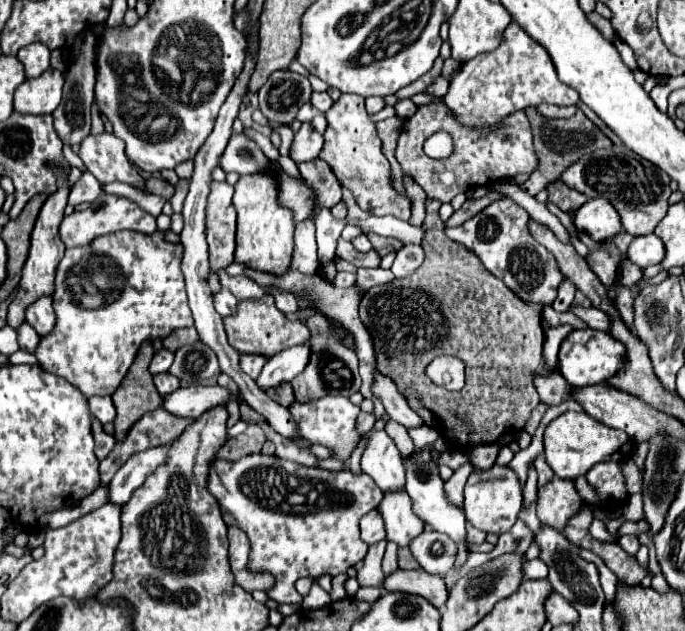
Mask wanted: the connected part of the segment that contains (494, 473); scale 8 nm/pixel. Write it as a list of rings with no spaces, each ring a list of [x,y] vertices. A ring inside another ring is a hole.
[[[492,465],[486,471],[474,471],[468,477],[468,483],[464,487],[464,513],[466,519],[482,529],[484,533],[506,533],[512,529],[512,525],[518,519],[518,513],[522,509],[522,485],[520,479],[510,467],[506,465]]]

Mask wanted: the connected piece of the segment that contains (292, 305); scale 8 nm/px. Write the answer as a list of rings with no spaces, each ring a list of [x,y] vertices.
[[[270,287],[268,291],[270,291],[270,295],[274,295],[276,307],[278,307],[282,313],[298,313],[298,311],[300,311],[298,301],[294,299],[294,295],[290,295],[290,293],[286,293],[286,291],[280,291],[280,289],[276,289],[276,287]]]

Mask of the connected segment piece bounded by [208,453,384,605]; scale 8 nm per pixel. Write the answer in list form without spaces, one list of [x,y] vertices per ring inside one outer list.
[[[246,455],[238,461],[224,461],[216,459],[210,467],[210,493],[218,499],[222,519],[226,525],[236,525],[242,529],[252,545],[250,553],[250,567],[254,571],[270,571],[276,577],[272,591],[268,597],[276,603],[290,603],[300,605],[302,597],[298,595],[294,583],[300,577],[320,577],[320,575],[338,575],[346,573],[348,567],[354,567],[358,561],[366,557],[368,545],[360,539],[358,521],[368,511],[376,509],[382,501],[382,489],[376,487],[370,475],[352,475],[350,471],[332,473],[326,469],[304,467],[288,459],[272,457],[272,455]]]

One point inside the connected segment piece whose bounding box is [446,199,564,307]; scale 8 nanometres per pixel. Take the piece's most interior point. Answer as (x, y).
(499, 235)

